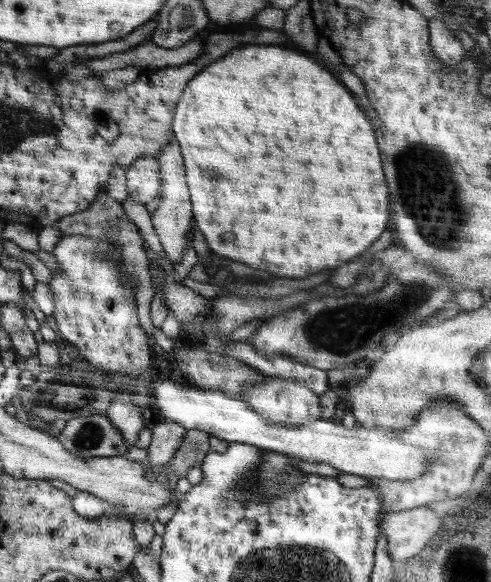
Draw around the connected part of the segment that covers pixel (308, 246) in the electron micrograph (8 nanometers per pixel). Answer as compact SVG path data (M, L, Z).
M249 44L249 47L243 45L233 50L202 69L189 80L189 83L185 84L182 96L176 105L172 131L179 141L179 147L185 159L185 181L191 193L193 215L212 253L229 257L233 261L247 263L255 269L263 269L279 277L309 277L323 269L333 269L349 263L353 257L363 253L373 241L381 237L389 221L389 189L381 167L381 155L377 157L375 131L367 121L365 113L359 109L357 103L351 103L351 99L353 99L351 93L329 71L321 69L309 57L297 55L293 51L285 51L281 47L257 47L257 44Z

